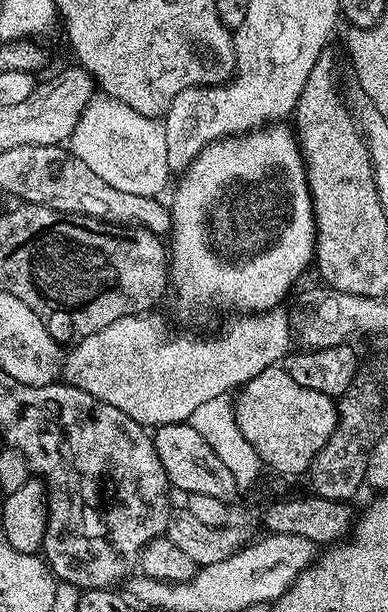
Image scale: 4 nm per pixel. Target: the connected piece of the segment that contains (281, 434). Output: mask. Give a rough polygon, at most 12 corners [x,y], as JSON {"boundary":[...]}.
{"boundary":[[280,365],[240,387],[242,436],[263,466],[305,474],[337,400]]}

